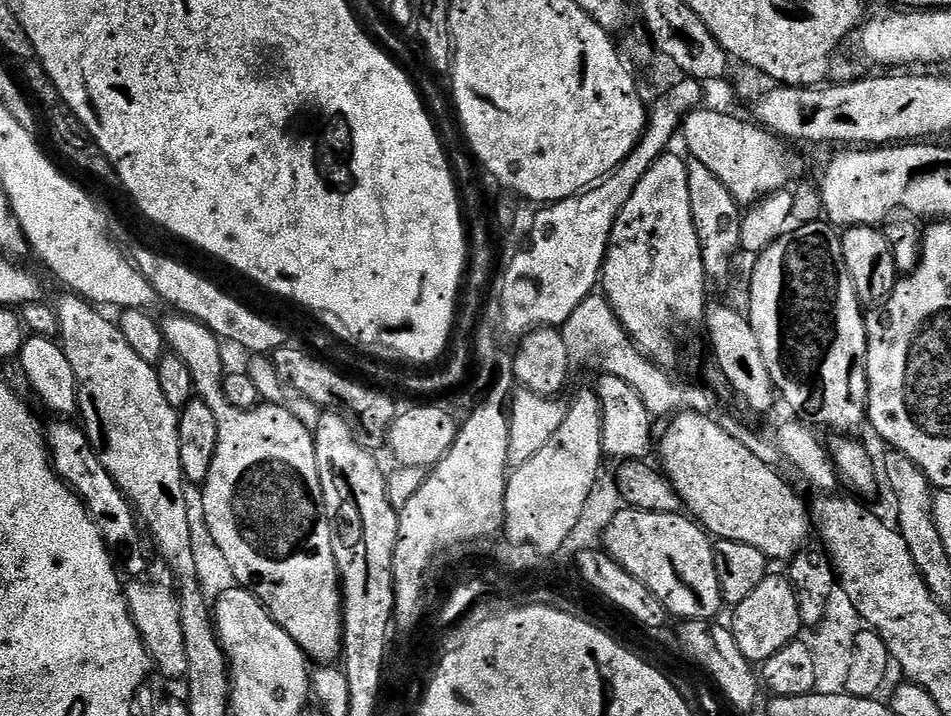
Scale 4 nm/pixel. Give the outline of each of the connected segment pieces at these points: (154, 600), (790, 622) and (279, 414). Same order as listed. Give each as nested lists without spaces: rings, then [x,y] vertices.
[[[140,580],[125,587],[125,596],[131,608],[131,616],[139,628],[140,636],[147,647],[148,655],[159,672],[170,680],[185,679],[186,665],[185,634],[182,632],[181,604],[177,593],[169,586]]]
[[[765,576],[756,589],[741,604],[735,605],[730,621],[734,638],[738,642],[738,650],[750,662],[763,662],[778,654],[782,646],[791,644],[801,635],[800,598],[793,587],[791,579],[783,580],[780,576]]]
[[[172,314],[168,321],[165,319],[162,327],[167,347],[171,349],[175,356],[182,358],[182,362],[186,362],[186,366],[190,366],[190,374],[196,383],[196,396],[204,400],[206,406],[210,406],[210,410],[214,410],[214,418],[218,422],[218,450],[214,454],[214,462],[210,466],[208,479],[202,485],[206,523],[210,528],[210,534],[213,535],[214,542],[217,543],[219,550],[226,554],[226,559],[230,562],[231,569],[234,570],[234,578],[237,585],[242,588],[249,588],[263,602],[268,613],[274,618],[274,622],[278,622],[278,626],[282,626],[282,630],[286,630],[286,634],[290,634],[290,638],[294,638],[294,642],[298,642],[298,646],[303,650],[305,656],[313,661],[320,660],[316,662],[335,661],[332,659],[335,656],[337,659],[342,652],[344,605],[342,603],[342,585],[338,579],[336,559],[334,558],[334,525],[328,512],[324,509],[324,495],[318,478],[316,442],[313,429],[309,425],[307,428],[294,413],[284,413],[284,410],[274,404],[261,403],[250,410],[238,410],[234,406],[230,406],[230,402],[226,402],[224,397],[226,367],[224,368],[224,356],[220,353],[222,344],[218,337],[204,324],[199,324],[197,320],[191,320],[189,316],[181,316],[179,314]]]

